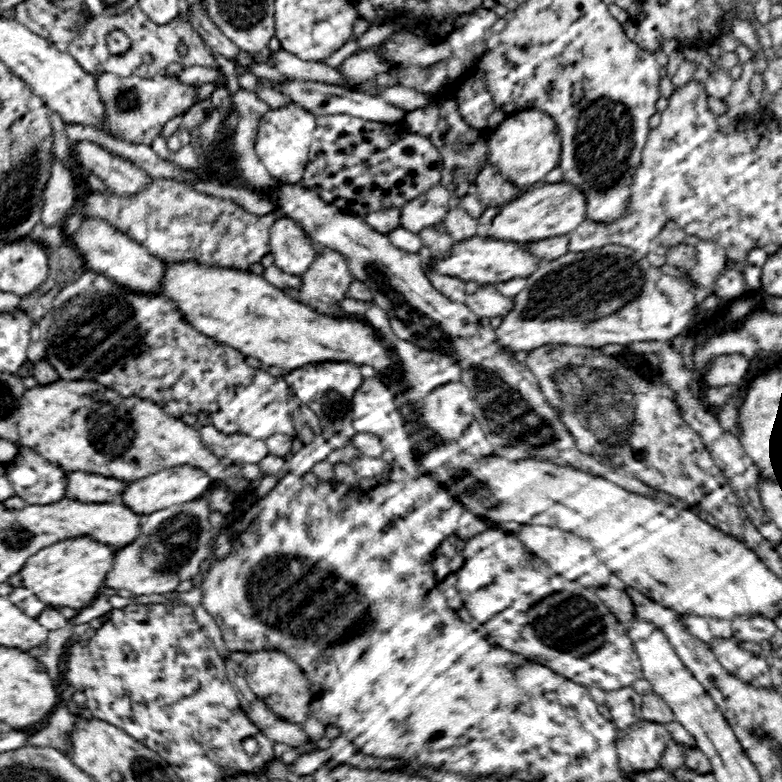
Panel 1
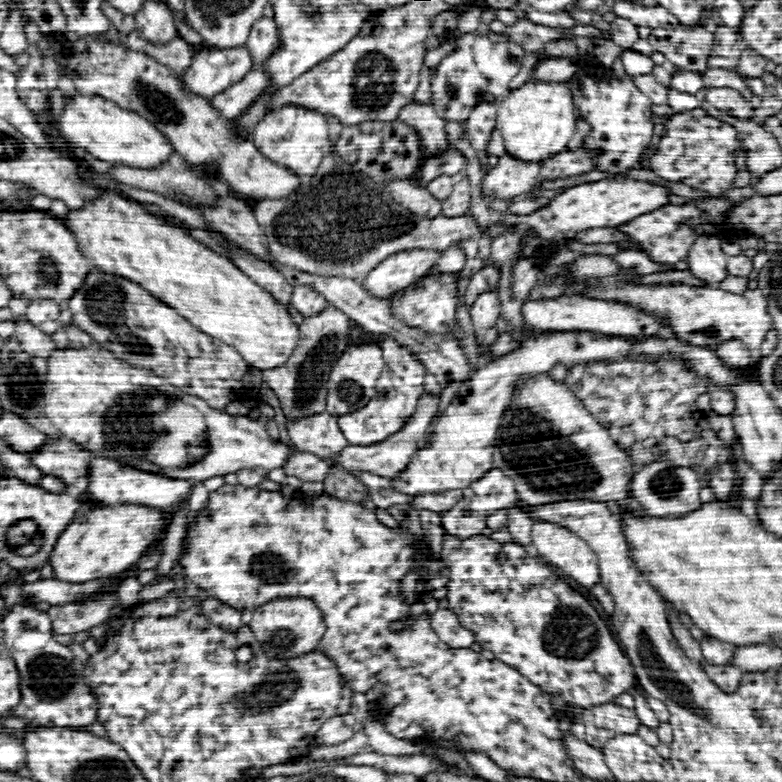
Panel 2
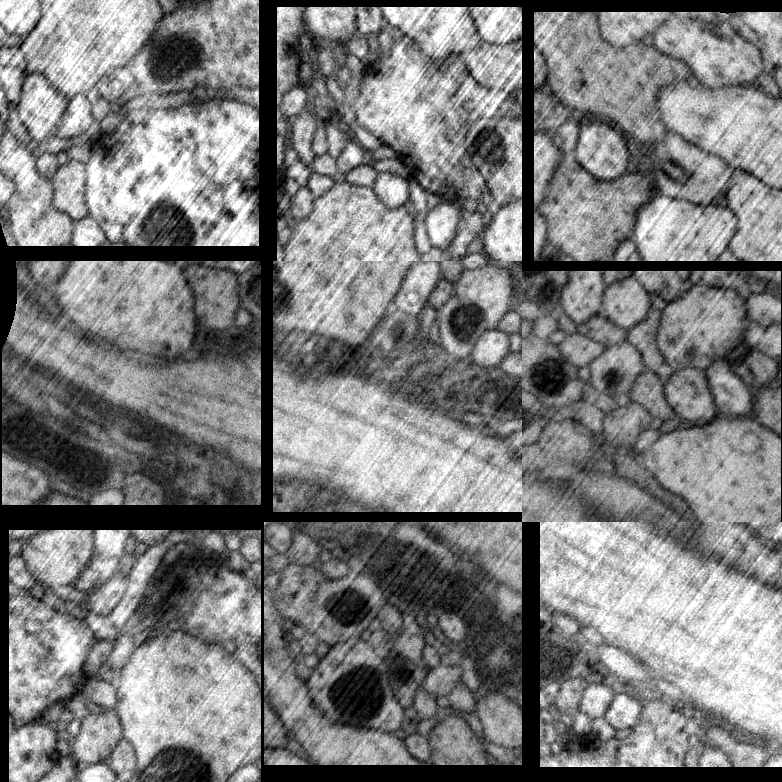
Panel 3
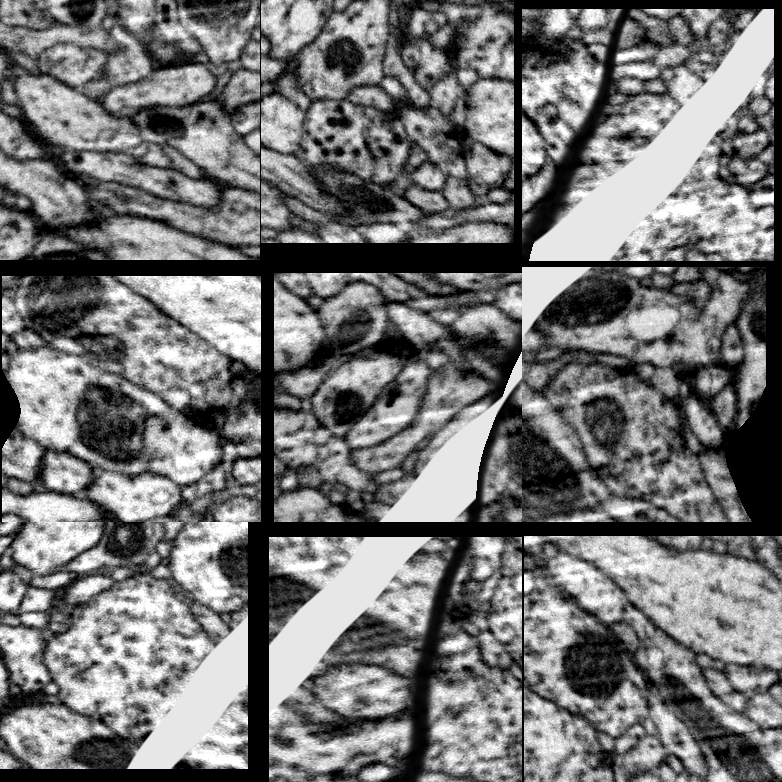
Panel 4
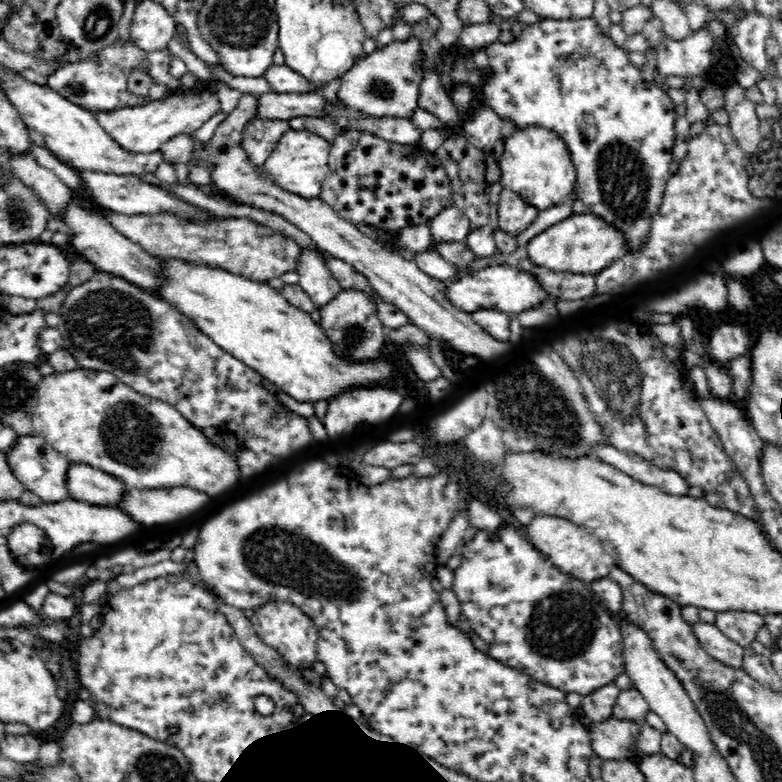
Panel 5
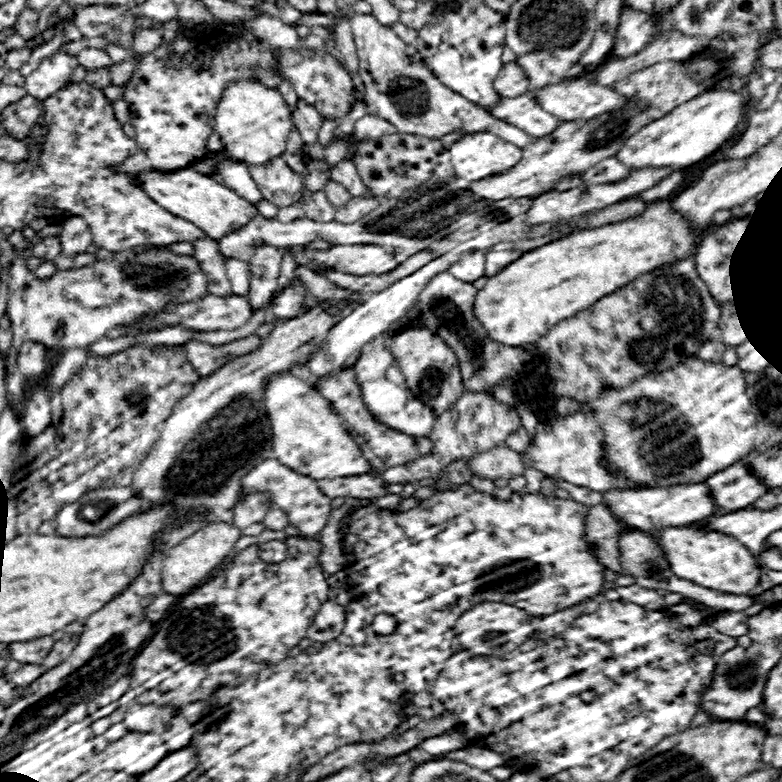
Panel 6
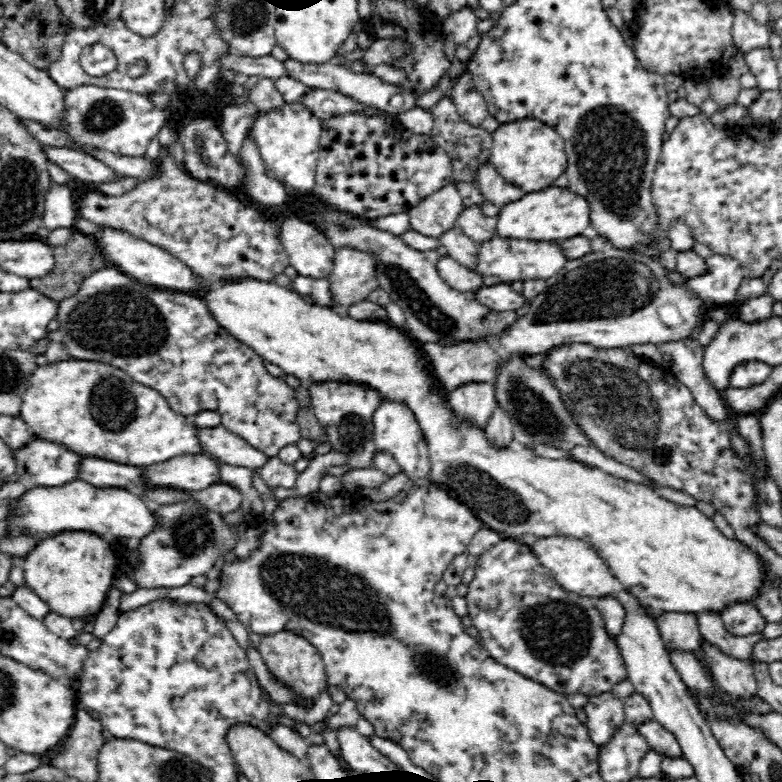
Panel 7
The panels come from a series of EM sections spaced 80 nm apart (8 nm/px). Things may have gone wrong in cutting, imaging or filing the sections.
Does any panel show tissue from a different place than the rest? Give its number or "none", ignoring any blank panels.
3

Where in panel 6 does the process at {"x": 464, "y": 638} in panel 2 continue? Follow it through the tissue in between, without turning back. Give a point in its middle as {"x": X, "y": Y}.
{"x": 328, "y": 623}

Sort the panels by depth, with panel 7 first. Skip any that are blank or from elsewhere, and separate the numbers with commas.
7, 1, 5, 4, 6, 2

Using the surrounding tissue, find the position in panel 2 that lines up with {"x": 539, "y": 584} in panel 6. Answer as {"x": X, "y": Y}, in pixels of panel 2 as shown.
{"x": 250, "y": 580}

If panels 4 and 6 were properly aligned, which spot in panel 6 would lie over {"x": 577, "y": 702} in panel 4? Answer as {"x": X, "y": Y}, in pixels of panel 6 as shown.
{"x": 231, "y": 668}

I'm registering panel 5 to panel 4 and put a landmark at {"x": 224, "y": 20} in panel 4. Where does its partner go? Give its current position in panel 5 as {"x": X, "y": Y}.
{"x": 241, "y": 40}

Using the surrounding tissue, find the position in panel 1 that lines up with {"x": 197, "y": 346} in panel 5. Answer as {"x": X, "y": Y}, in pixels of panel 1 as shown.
{"x": 174, "y": 337}

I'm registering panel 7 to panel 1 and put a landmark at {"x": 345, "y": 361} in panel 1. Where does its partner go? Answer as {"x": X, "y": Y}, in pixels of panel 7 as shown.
{"x": 365, "y": 372}

